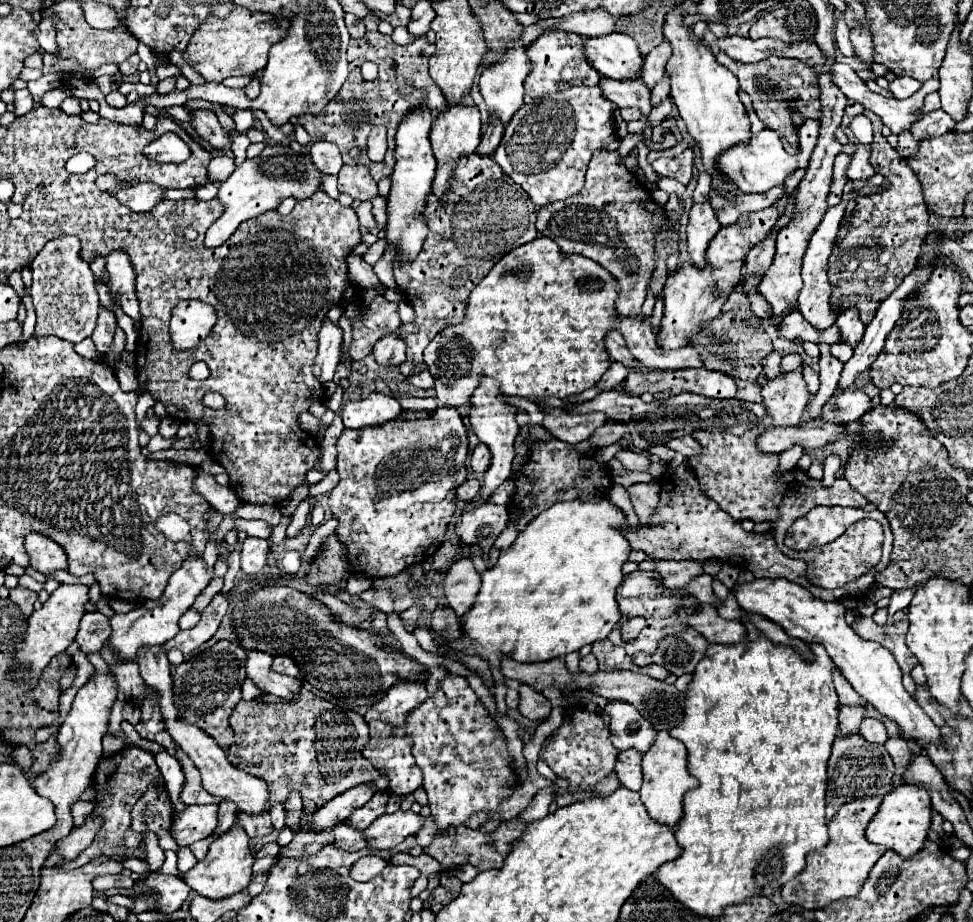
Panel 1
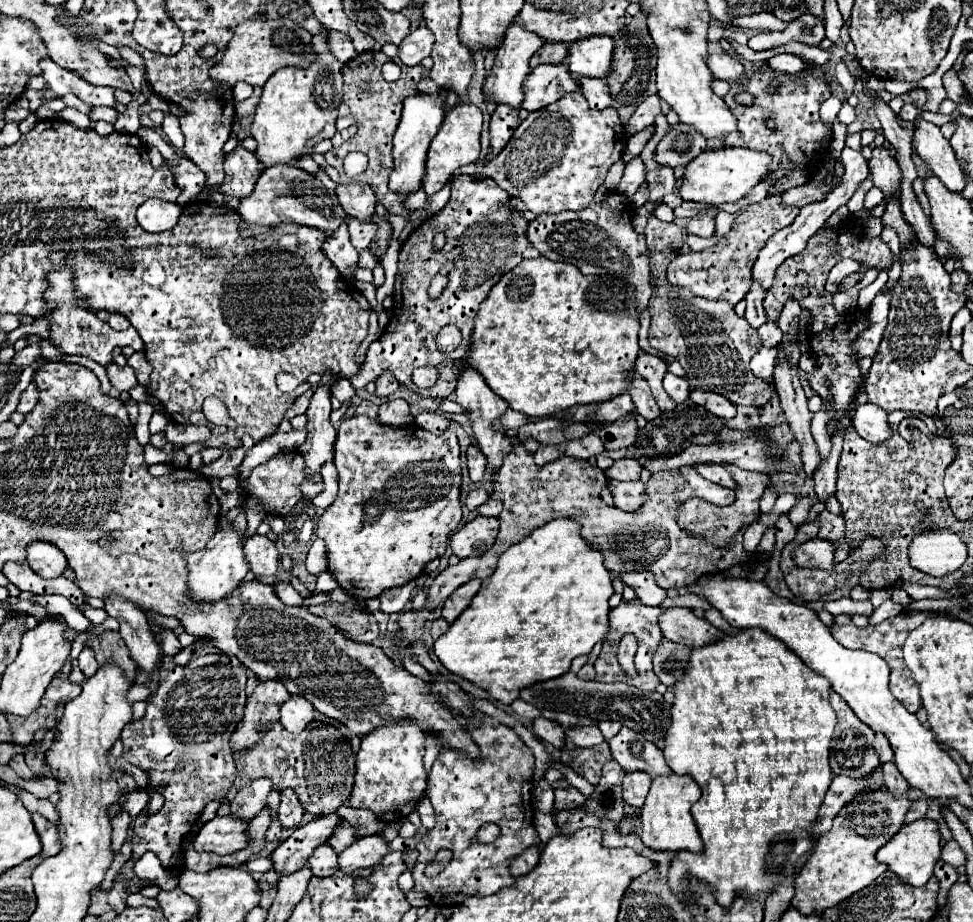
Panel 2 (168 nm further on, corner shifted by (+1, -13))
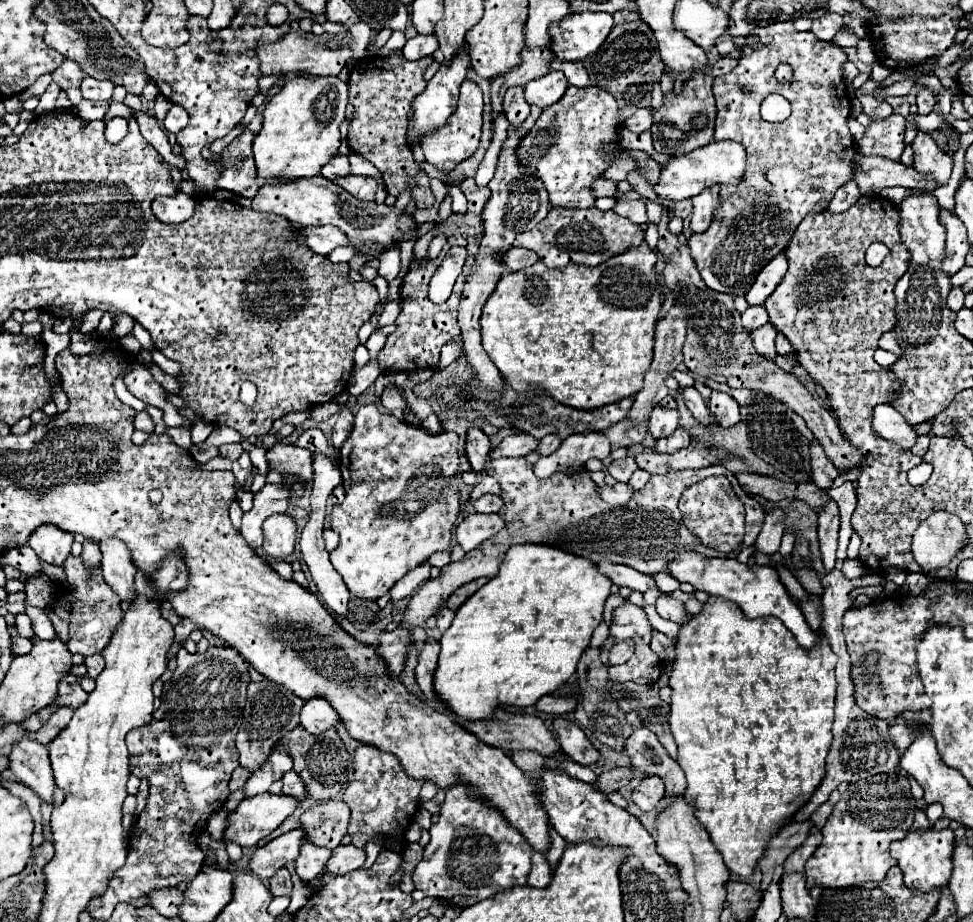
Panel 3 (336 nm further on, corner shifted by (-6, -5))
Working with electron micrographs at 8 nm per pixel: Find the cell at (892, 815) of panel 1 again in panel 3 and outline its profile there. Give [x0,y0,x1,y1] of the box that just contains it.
[891,829,955,893]

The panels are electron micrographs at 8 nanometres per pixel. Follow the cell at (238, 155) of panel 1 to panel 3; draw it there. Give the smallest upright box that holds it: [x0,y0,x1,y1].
[215,129,261,199]

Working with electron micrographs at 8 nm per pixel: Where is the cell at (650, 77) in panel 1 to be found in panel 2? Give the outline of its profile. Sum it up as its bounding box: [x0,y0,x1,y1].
[628,95,660,135]

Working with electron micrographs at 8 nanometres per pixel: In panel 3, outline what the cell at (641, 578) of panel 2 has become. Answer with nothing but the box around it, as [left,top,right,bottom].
[597,561,655,591]

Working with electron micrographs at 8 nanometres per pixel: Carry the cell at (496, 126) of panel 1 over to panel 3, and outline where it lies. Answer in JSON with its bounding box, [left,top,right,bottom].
[503,87,529,125]

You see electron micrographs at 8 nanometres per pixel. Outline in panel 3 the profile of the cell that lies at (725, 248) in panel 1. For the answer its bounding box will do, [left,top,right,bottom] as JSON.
[689,16,859,295]

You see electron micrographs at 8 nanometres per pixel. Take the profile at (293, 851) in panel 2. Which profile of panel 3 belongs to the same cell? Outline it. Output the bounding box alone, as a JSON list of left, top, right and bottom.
[249,831,303,879]

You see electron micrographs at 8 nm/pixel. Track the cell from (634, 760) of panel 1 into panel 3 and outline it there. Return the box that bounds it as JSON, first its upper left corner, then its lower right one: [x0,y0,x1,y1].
[633,775,665,811]

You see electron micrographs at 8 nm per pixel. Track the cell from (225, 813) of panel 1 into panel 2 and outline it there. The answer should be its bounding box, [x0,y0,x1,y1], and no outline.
[230,779,272,819]

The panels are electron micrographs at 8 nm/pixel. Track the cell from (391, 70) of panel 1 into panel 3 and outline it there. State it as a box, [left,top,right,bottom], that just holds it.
[347,53,435,209]

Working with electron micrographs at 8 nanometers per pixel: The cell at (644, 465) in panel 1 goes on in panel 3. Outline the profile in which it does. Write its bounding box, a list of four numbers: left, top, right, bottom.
[607,455,637,483]

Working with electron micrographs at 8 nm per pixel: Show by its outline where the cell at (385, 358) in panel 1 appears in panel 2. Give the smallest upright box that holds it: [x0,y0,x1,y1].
[376,369,400,397]

